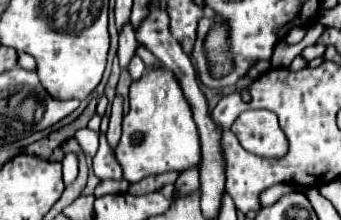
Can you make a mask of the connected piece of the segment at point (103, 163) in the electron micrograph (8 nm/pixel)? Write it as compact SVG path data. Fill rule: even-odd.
M101 132L99 148L92 159L92 169L99 180L121 180L123 176L122 168L108 144L106 134Z

